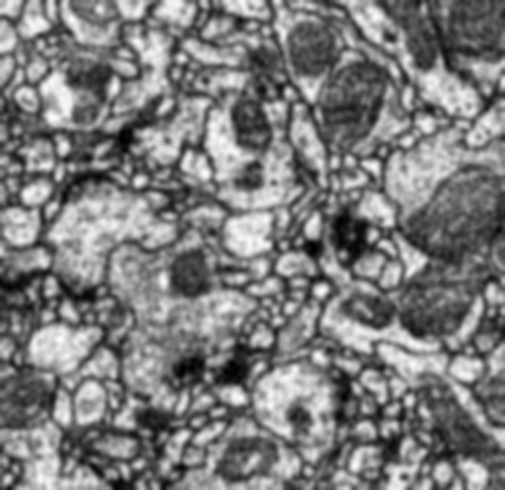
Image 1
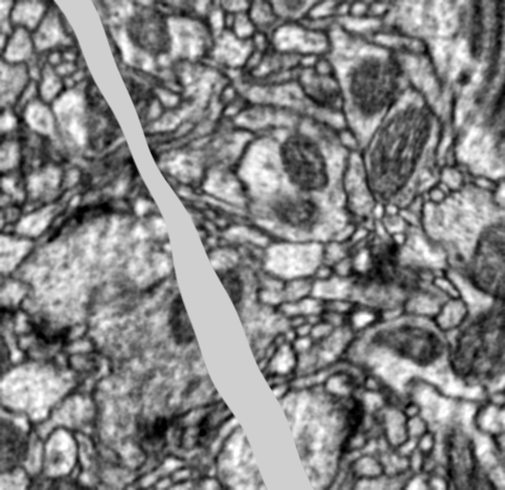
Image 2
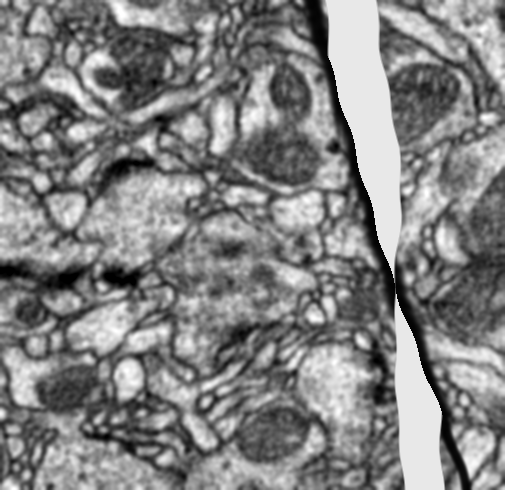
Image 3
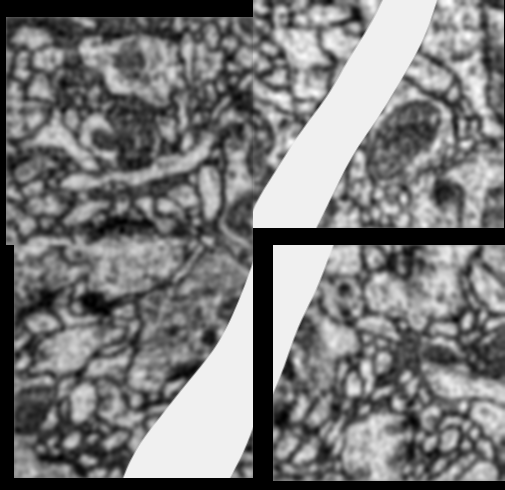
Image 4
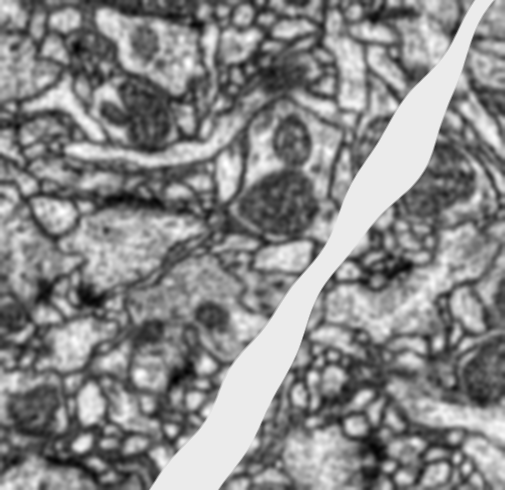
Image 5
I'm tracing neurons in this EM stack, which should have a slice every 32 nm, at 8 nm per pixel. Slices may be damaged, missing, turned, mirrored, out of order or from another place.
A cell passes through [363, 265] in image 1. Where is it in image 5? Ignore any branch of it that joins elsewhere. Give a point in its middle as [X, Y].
[410, 343]

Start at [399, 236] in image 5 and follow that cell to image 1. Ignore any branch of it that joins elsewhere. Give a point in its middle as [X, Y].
[352, 179]

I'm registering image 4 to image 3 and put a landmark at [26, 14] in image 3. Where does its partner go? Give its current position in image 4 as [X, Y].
[26, 78]

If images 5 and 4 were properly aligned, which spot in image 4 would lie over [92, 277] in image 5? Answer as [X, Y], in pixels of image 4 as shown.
[101, 286]

